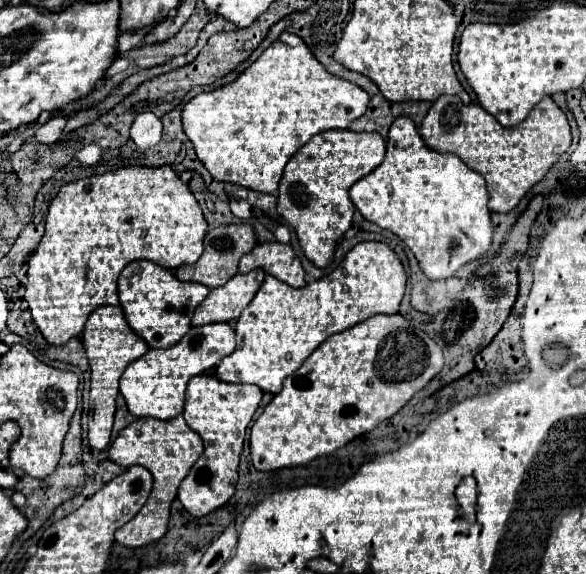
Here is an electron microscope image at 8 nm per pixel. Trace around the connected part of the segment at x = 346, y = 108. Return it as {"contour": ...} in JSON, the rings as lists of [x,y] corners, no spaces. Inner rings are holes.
{"contour":[[[289,37],[295,41],[273,41],[261,53],[261,57],[249,69],[245,69],[233,83],[209,93],[199,93],[183,107],[181,121],[185,135],[191,139],[197,157],[215,181],[237,183],[261,193],[275,193],[287,161],[291,159],[291,155],[295,155],[295,151],[301,145],[305,145],[313,135],[321,131],[347,129],[351,121],[359,119],[367,111],[369,95],[359,85],[331,75],[307,49],[301,37]]]}

